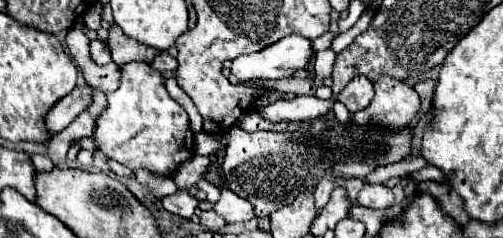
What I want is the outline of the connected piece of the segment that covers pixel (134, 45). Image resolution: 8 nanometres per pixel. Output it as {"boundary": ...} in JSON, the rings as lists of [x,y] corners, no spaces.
{"boundary":[[[113,26],[109,30],[107,46],[111,50],[113,62],[123,66],[127,62],[139,60],[139,62],[151,62],[157,56],[157,50],[149,50],[149,46],[141,46],[141,42],[133,42],[133,38],[121,34],[119,26]]]}

